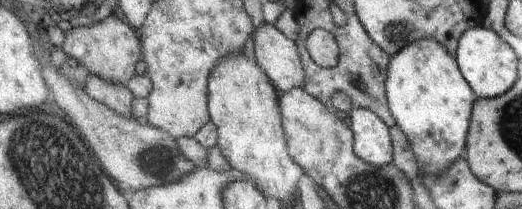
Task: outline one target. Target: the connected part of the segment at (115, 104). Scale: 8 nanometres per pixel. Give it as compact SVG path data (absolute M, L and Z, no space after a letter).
M88 75L85 91L94 100L107 106L116 114L133 118L135 96L124 85L115 85L94 75Z

